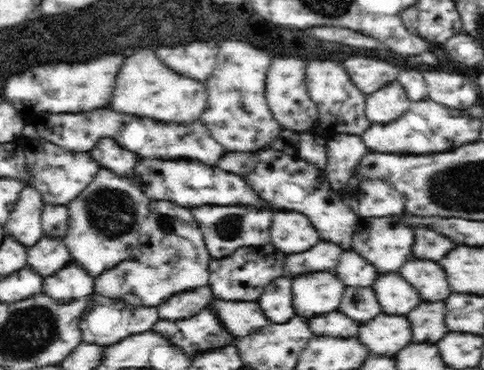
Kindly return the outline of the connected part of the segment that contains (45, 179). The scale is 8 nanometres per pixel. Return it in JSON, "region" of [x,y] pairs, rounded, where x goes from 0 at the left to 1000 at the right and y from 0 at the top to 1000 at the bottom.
{"region":[[[66,378],[62,405],[54,411],[58,459],[66,465],[66,492],[74,514],[87,519],[95,551],[138,554],[147,541],[163,532],[163,524],[194,486],[194,476],[209,457],[207,443],[182,416],[182,411],[136,411],[132,400],[107,389],[107,384],[74,384]]]}

